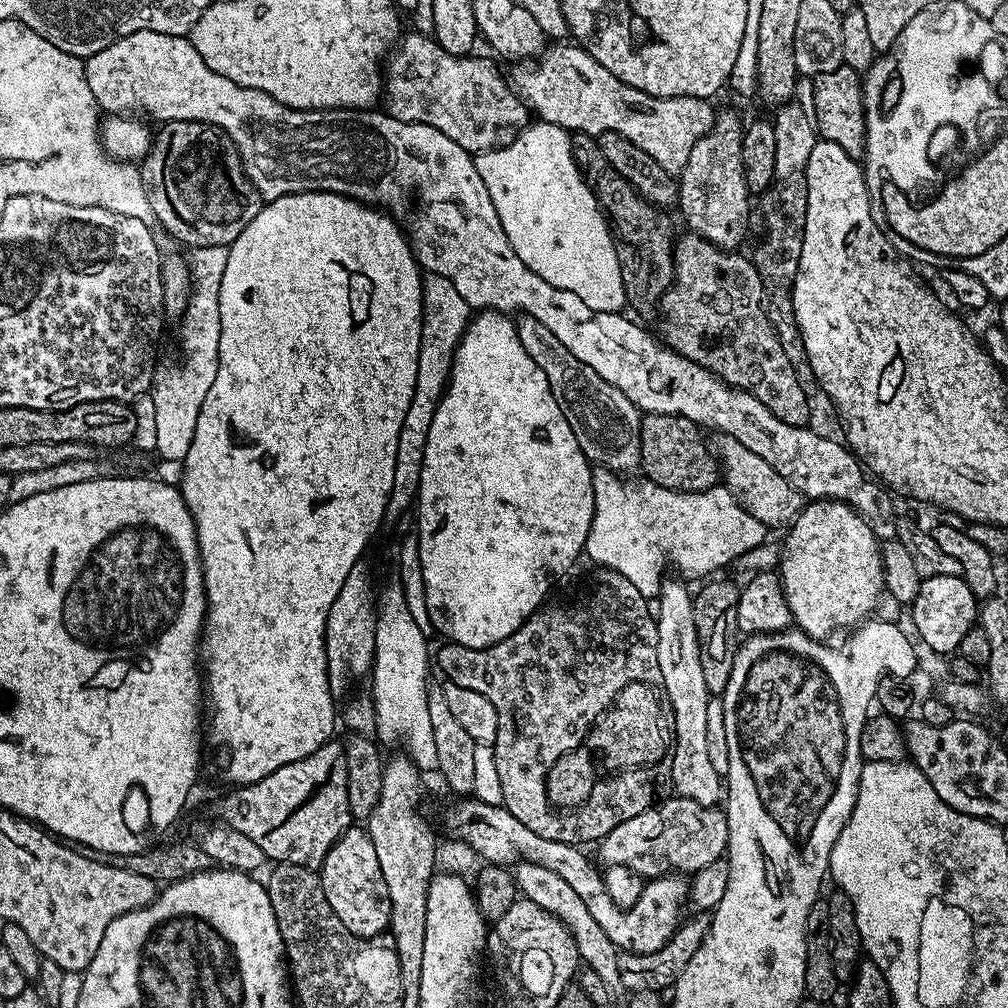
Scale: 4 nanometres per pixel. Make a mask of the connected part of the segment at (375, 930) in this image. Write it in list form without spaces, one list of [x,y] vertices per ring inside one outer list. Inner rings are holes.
[[[360,826],[347,828],[334,846],[326,854],[318,869],[320,885],[330,902],[330,910],[338,914],[338,922],[350,930],[350,934],[363,940],[372,940],[389,931],[390,894],[386,890],[386,878],[378,866],[378,853],[374,851],[374,842],[367,830]]]

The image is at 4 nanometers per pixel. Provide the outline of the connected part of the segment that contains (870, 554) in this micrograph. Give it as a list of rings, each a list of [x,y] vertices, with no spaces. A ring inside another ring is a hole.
[[[812,500],[811,502],[805,503],[804,509],[800,511],[796,519],[792,521],[787,532],[788,537],[784,540],[784,552],[782,548],[782,555],[778,560],[778,575],[782,582],[782,590],[786,594],[786,602],[792,611],[795,627],[799,629],[799,631],[806,632],[816,640],[824,642],[829,639],[827,636],[830,635],[831,632],[836,632],[839,628],[848,628],[847,630],[855,629],[875,613],[872,611],[875,610],[876,603],[880,600],[880,595],[883,597],[886,592],[884,586],[882,544],[881,541],[877,540],[874,530],[870,530],[870,526],[866,526],[866,522],[863,518],[860,517],[849,504],[844,503],[842,500]]]

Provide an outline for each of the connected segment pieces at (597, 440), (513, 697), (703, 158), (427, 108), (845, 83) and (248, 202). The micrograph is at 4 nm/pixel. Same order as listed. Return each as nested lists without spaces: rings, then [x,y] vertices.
[[[521,315],[516,320],[518,338],[522,338],[522,346],[526,346],[526,354],[542,366],[542,374],[546,374],[546,382],[550,382],[550,390],[554,390],[554,398],[558,406],[562,406],[562,414],[566,414],[566,422],[570,422],[570,430],[574,430],[574,438],[578,438],[578,446],[582,446],[582,454],[593,465],[609,468],[617,474],[637,471],[640,468],[642,454],[642,438],[640,422],[642,413],[639,408],[622,394],[602,374],[594,374],[586,362],[578,362],[542,322]]]
[[[611,568],[596,570],[588,593],[581,600],[573,604],[550,604],[533,612],[517,632],[510,634],[510,638],[489,648],[467,648],[444,642],[440,653],[437,656],[435,653],[434,664],[444,671],[445,681],[466,686],[466,690],[478,690],[478,694],[486,694],[486,698],[494,702],[494,710],[498,714],[498,734],[491,750],[498,774],[498,791],[504,799],[501,800],[503,808],[514,814],[522,826],[530,826],[534,834],[542,834],[542,838],[580,846],[594,840],[601,841],[614,826],[655,807],[671,789],[672,764],[665,758],[654,765],[603,777],[596,782],[584,805],[572,811],[552,810],[544,818],[544,806],[549,805],[546,778],[558,758],[583,743],[593,725],[616,704],[616,696],[628,683],[662,681],[656,649],[658,630],[653,609],[648,609],[646,597],[638,594],[637,588],[626,577]]]
[[[720,112],[711,130],[690,150],[690,158],[686,158],[686,166],[678,174],[680,185],[680,202],[678,212],[688,219],[687,227],[697,236],[706,238],[719,248],[739,249],[744,235],[748,232],[748,178],[742,166],[742,123],[732,112]]]
[[[413,30],[409,31],[395,45],[387,61],[386,79],[382,84],[382,104],[383,100],[385,104],[383,107],[388,115],[402,122],[418,122],[426,126],[434,126],[434,130],[442,130],[446,138],[454,138],[454,142],[458,142],[458,146],[462,146],[462,150],[467,152],[479,154],[501,147],[509,139],[513,130],[523,130],[528,127],[530,109],[516,95],[505,73],[503,76],[490,61],[476,55],[451,56],[441,46],[439,39],[424,36]]]
[[[841,64],[838,70],[829,70],[826,74],[815,76],[811,84],[810,112],[814,117],[817,133],[825,140],[838,142],[838,146],[842,146],[842,150],[846,150],[850,158],[863,161],[869,121],[864,110],[864,85],[861,73]]]
[[[169,120],[159,128],[152,149],[139,165],[155,221],[192,250],[232,245],[262,207],[258,190],[244,173],[235,142],[213,124],[197,120]]]

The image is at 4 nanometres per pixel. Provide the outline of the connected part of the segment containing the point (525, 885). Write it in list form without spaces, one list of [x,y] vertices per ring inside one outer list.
[[[519,861],[515,865],[514,875],[519,895],[525,900],[534,902],[534,906],[542,906],[550,914],[554,914],[566,926],[566,930],[574,938],[578,946],[581,961],[590,971],[596,971],[599,978],[609,986],[619,985],[618,949],[612,945],[610,938],[594,922],[590,910],[586,910],[586,902],[578,898],[578,894],[554,870],[546,870],[546,866],[538,866],[534,862]]]

